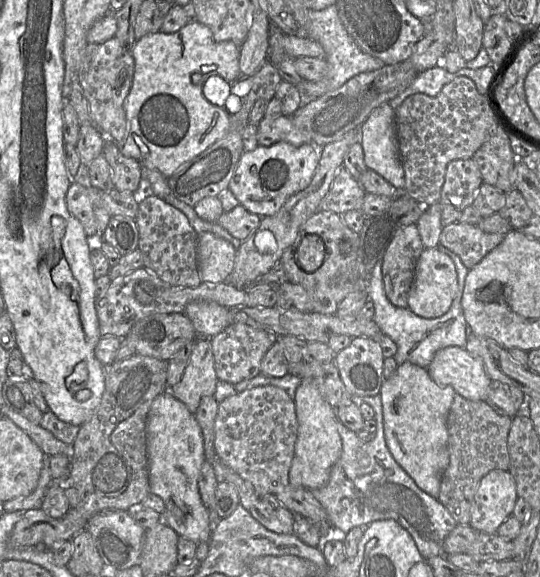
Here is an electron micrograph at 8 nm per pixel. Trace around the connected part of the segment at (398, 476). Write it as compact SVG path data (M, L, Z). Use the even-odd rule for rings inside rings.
M367 396L357 401L368 403L375 412L374 438L364 443L356 432L346 428L338 420L342 453L331 469L328 483L311 490L313 496L326 510L329 522L338 534L347 534L354 527L368 526L374 521L393 519L409 532L425 560L446 556L444 540L458 523L445 506L421 490L393 458L385 441L381 396Z

